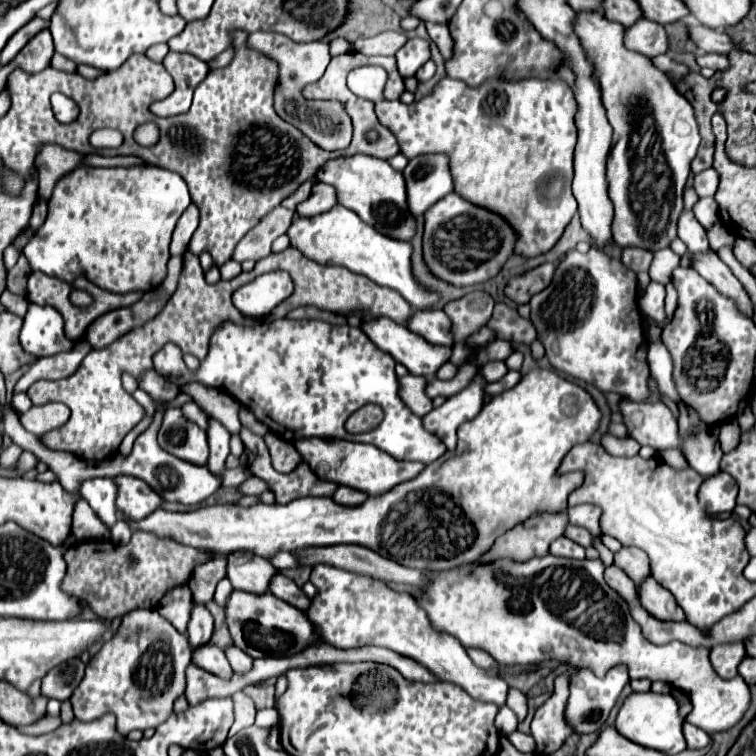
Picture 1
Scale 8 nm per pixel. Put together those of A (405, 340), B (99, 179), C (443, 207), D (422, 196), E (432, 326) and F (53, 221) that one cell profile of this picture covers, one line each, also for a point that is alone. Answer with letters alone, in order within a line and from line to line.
A
B F
C
D
E

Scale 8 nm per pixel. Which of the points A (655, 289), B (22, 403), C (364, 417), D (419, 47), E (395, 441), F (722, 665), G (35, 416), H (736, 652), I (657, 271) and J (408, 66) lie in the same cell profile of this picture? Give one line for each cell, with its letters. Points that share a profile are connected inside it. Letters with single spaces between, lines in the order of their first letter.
A
B
C
D J
E
F H
G
I

